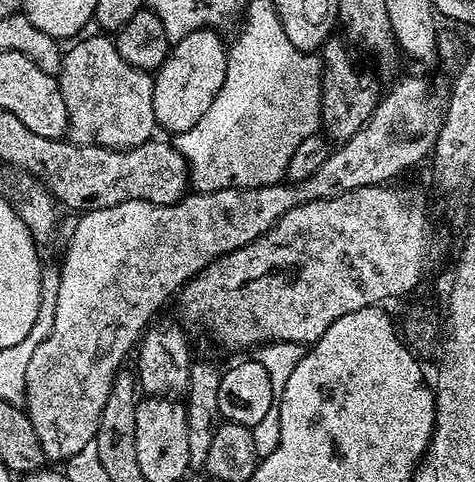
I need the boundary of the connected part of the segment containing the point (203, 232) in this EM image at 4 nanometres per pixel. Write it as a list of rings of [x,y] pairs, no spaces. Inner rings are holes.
[[[401,78],[386,94],[384,91],[380,95],[365,127],[338,145],[322,167],[302,182],[246,190],[227,188],[206,194],[189,192],[180,202],[170,206],[127,200],[111,208],[84,211],[78,217],[81,219],[69,238],[69,247],[61,262],[61,279],[55,289],[55,316],[51,332],[47,340],[37,345],[35,356],[31,356],[31,364],[27,364],[23,409],[35,428],[35,436],[39,436],[46,459],[53,461],[54,458],[57,461],[54,463],[64,463],[66,458],[75,456],[75,452],[96,439],[99,416],[103,416],[103,404],[107,404],[107,392],[111,392],[113,378],[122,369],[121,361],[128,354],[130,357],[131,351],[140,343],[142,334],[158,313],[156,310],[172,294],[174,297],[190,278],[194,278],[203,267],[210,266],[217,258],[263,236],[284,214],[299,204],[334,198],[355,188],[392,183],[396,174],[430,157],[437,139],[438,125],[439,114],[433,111],[429,103],[428,84],[421,78]]]

